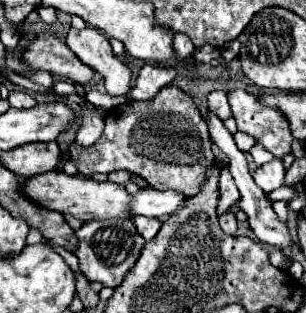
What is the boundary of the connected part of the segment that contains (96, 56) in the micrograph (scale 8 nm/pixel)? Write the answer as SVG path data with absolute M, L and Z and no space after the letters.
M71 27L65 41L67 41L69 49L83 63L87 63L97 73L103 75L105 89L109 95L117 95L117 91L131 89L129 67L113 55L109 39L103 33L99 33L95 27L85 27L85 29Z

